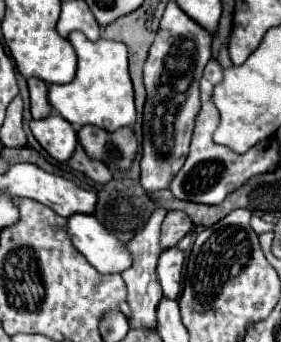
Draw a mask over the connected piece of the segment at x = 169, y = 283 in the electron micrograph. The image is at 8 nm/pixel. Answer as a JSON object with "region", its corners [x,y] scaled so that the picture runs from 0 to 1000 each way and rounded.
{"region":[[[609,722],[573,740],[559,775],[559,822],[580,845],[580,863],[601,874],[630,874],[644,848],[648,787],[658,740],[630,722]]]}

